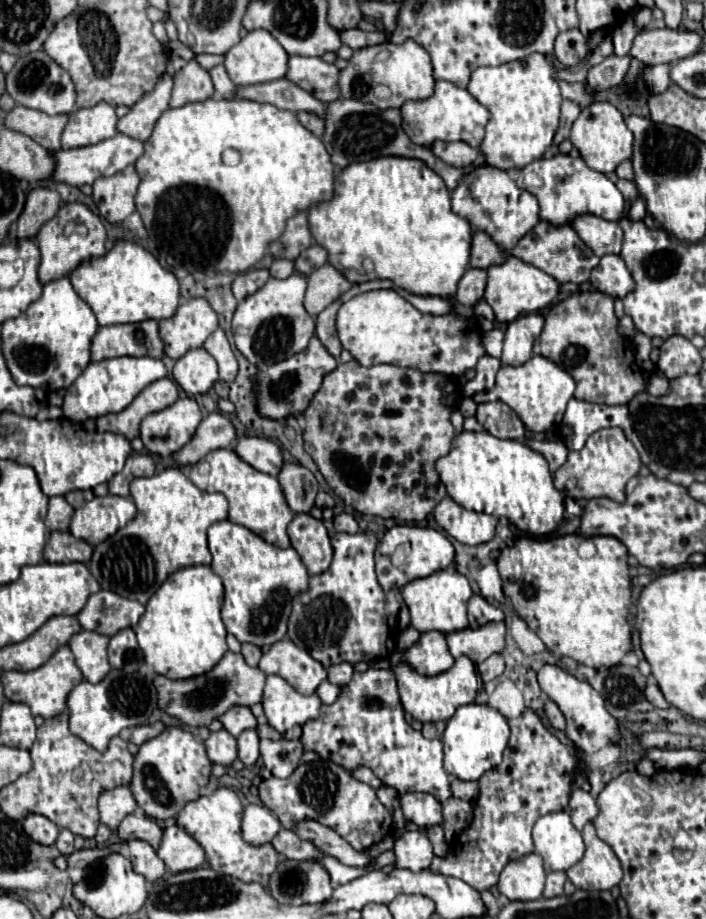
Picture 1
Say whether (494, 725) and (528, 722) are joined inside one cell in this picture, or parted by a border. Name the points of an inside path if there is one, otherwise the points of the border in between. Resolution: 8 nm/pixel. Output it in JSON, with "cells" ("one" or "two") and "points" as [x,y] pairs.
{"cells":"two","points":[[478,781],[484,775],[484,772],[495,768],[502,761],[502,756],[507,748],[511,734],[507,719]]}

